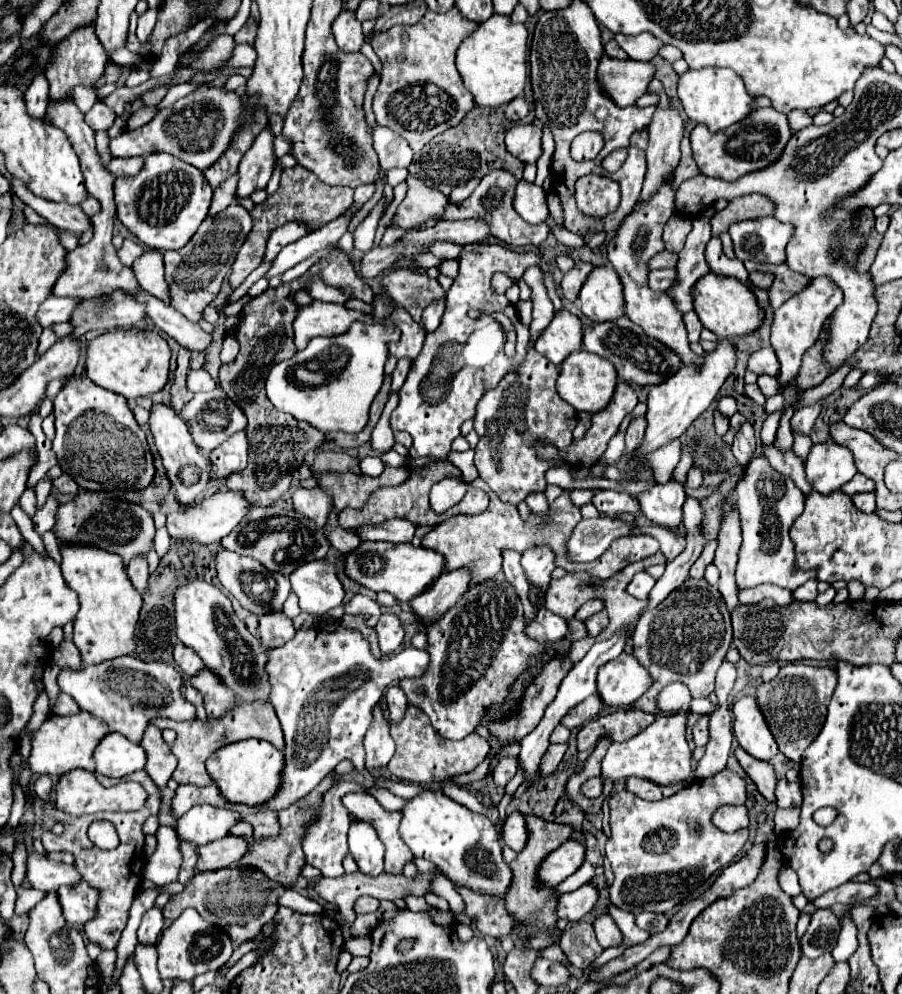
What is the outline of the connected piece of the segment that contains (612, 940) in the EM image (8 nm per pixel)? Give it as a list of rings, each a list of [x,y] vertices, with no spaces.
[[[601,915],[593,923],[593,927],[595,927],[595,933],[597,933],[597,941],[603,947],[613,947],[613,945],[619,945],[621,943],[621,931],[617,929],[615,921],[609,915]]]

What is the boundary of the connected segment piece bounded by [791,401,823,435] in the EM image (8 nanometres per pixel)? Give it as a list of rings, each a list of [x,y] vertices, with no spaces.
[[[817,401],[815,405],[809,405],[809,407],[803,407],[799,411],[795,411],[795,415],[791,417],[791,431],[793,435],[795,433],[801,433],[801,435],[809,435],[819,411],[821,411],[821,401]]]

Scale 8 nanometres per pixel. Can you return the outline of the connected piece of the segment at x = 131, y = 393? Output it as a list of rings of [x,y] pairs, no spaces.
[[[119,329],[113,333],[103,333],[87,345],[85,373],[95,385],[119,393],[127,399],[137,399],[141,395],[153,395],[165,387],[169,379],[169,359],[171,349],[157,331]]]

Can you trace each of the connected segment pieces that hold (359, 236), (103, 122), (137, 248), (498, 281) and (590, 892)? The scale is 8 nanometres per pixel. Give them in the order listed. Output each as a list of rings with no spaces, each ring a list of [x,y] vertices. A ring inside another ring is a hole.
[[[385,199],[379,201],[375,205],[375,209],[365,217],[365,221],[355,229],[355,249],[367,253],[371,247],[373,247],[373,239],[375,239],[375,231],[377,231],[377,225],[379,225],[379,219],[383,217],[383,211],[385,211]]]
[[[95,103],[95,107],[85,115],[87,119],[87,125],[93,129],[93,131],[109,131],[115,123],[115,113],[103,105],[103,103]]]
[[[123,241],[123,247],[119,249],[119,259],[121,259],[121,263],[123,265],[133,265],[133,261],[137,259],[137,257],[141,257],[143,255],[143,247],[139,245],[139,243],[135,243],[135,241]]]
[[[497,272],[492,277],[491,289],[495,294],[505,294],[507,289],[513,284],[514,282],[507,275]]]
[[[585,883],[577,891],[565,893],[559,899],[557,915],[565,917],[569,921],[579,921],[583,915],[587,915],[595,907],[597,897],[599,897],[599,889],[593,883]]]

